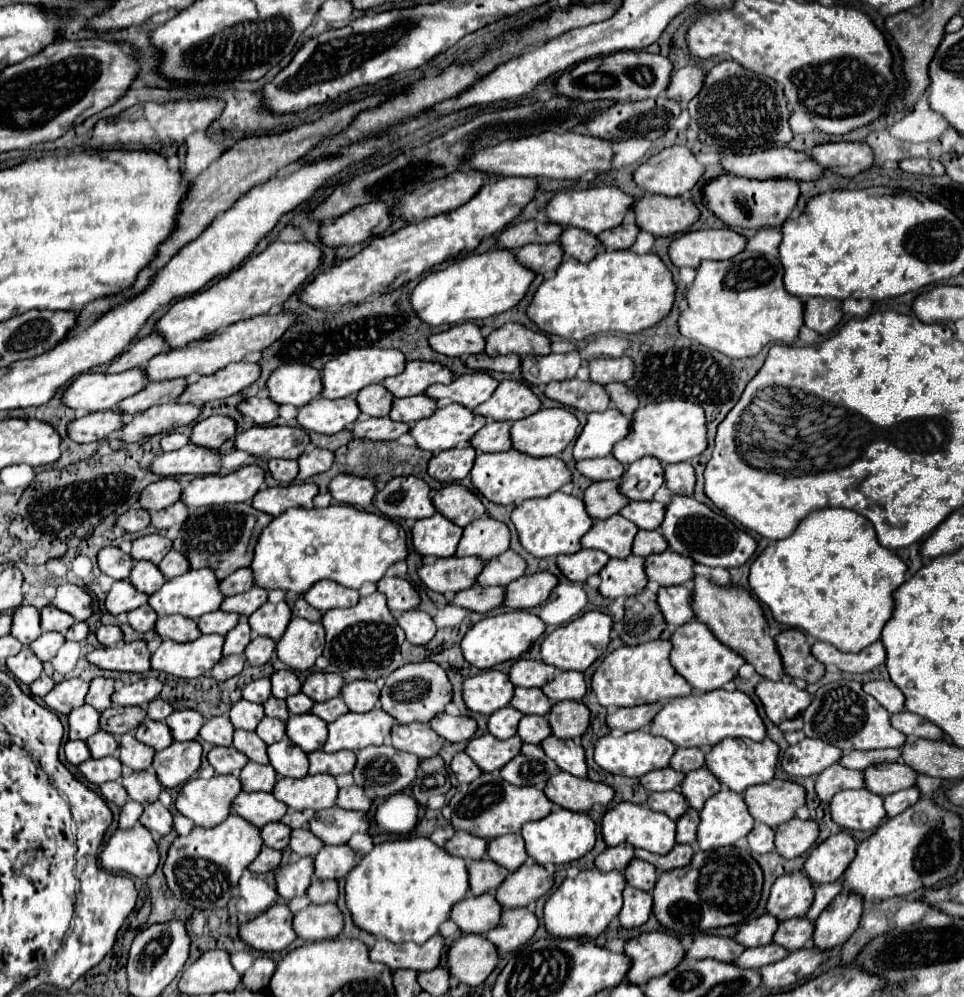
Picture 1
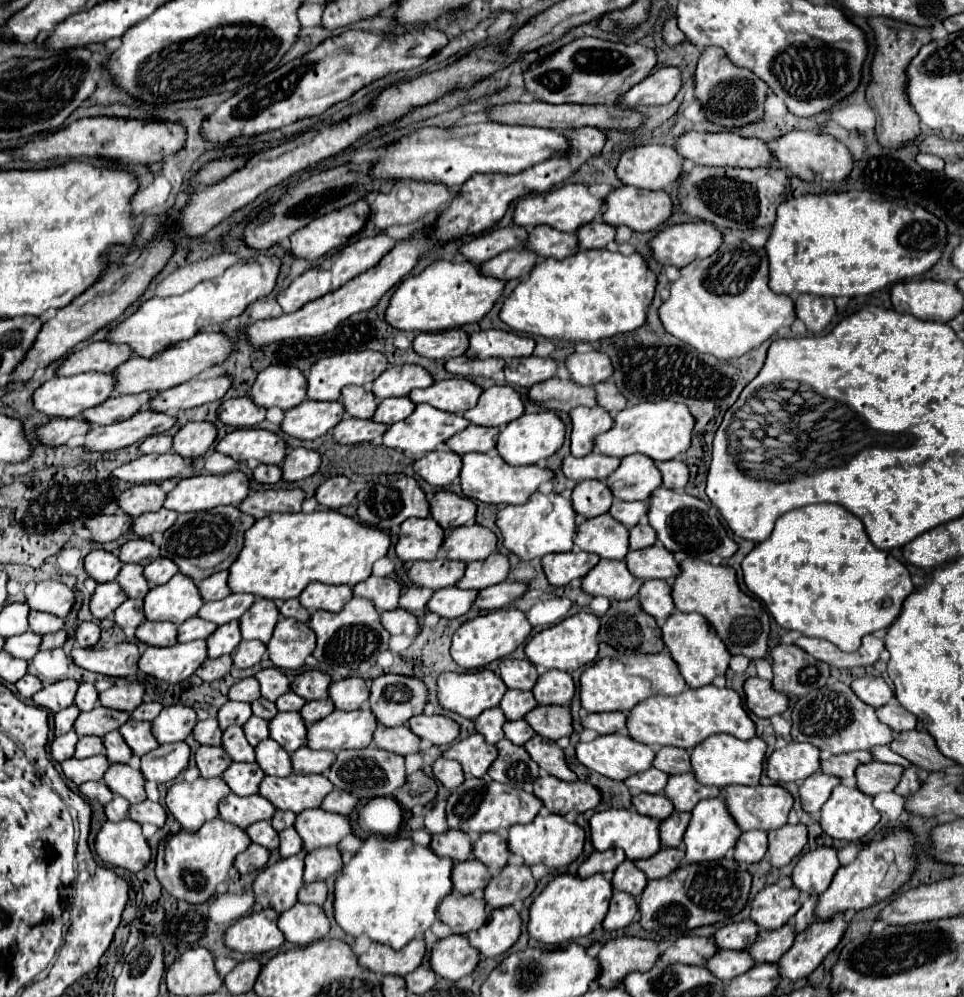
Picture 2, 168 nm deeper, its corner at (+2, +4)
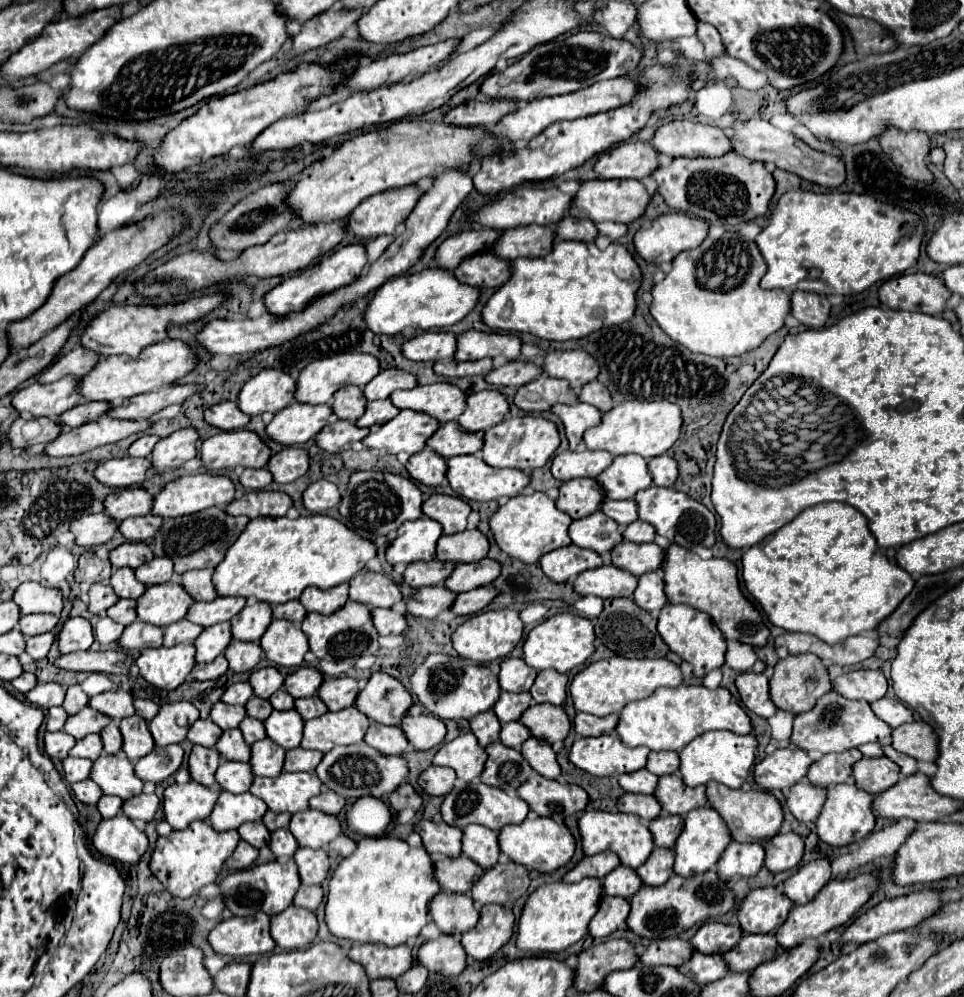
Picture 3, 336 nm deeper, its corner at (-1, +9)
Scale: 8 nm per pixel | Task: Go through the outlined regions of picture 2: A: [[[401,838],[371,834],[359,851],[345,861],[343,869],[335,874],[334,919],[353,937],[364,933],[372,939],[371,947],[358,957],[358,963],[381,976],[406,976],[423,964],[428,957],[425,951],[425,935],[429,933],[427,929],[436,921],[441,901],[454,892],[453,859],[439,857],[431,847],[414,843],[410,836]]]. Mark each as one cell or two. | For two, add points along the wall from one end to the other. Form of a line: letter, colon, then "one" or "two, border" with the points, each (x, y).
A: two, border (424, 935), (419, 934), (413, 937), (399, 949), (394, 949), (382, 942), (373, 942)

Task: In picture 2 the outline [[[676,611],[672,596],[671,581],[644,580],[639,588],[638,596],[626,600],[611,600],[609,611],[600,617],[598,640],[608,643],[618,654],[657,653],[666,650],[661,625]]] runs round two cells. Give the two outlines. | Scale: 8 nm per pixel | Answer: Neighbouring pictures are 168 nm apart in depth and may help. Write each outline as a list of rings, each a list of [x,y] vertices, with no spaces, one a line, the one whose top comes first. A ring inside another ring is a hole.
[[[655,578],[644,580],[638,591],[638,598],[643,610],[652,615],[659,625],[676,611],[671,581]]]
[[[638,596],[626,600],[611,600],[609,611],[600,617],[598,640],[608,643],[618,654],[657,653],[666,650],[661,629],[652,615],[647,614]]]

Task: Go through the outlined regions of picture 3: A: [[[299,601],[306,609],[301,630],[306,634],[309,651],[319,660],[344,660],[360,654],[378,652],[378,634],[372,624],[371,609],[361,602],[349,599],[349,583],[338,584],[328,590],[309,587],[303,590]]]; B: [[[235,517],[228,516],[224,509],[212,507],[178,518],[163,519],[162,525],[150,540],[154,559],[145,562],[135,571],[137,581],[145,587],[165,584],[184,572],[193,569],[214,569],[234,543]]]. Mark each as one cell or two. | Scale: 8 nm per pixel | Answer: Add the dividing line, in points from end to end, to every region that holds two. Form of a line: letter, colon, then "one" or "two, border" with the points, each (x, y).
A: two, border (348, 598), (342, 607), (328, 615), (317, 612), (307, 613)
B: two, border (155, 557), (167, 557), (172, 562), (173, 572), (176, 576)

